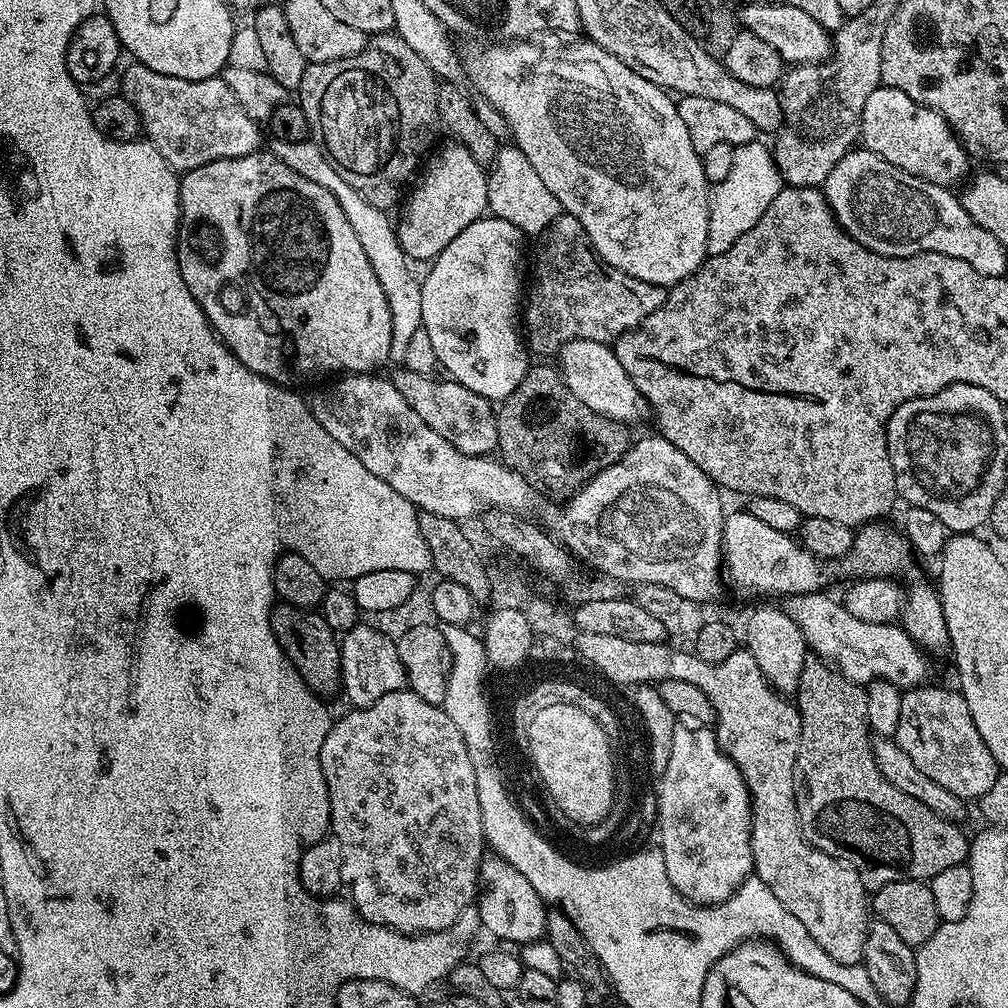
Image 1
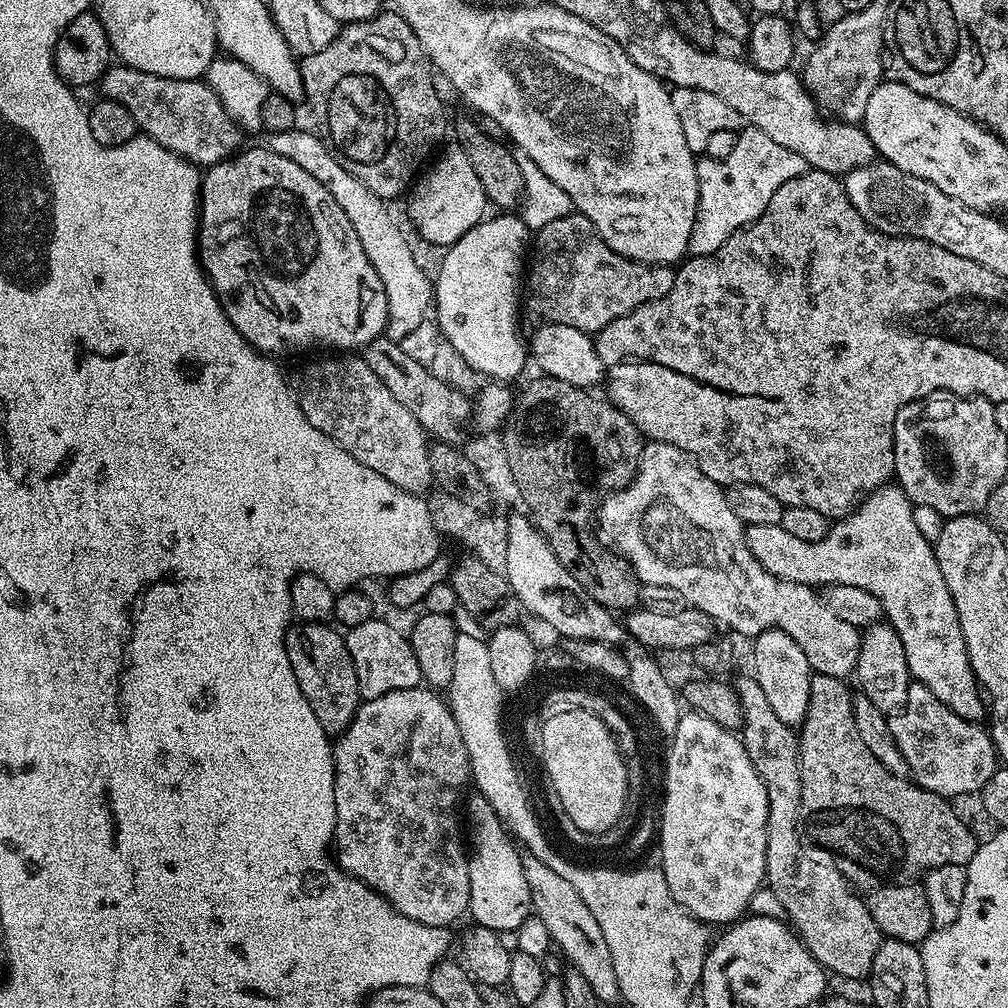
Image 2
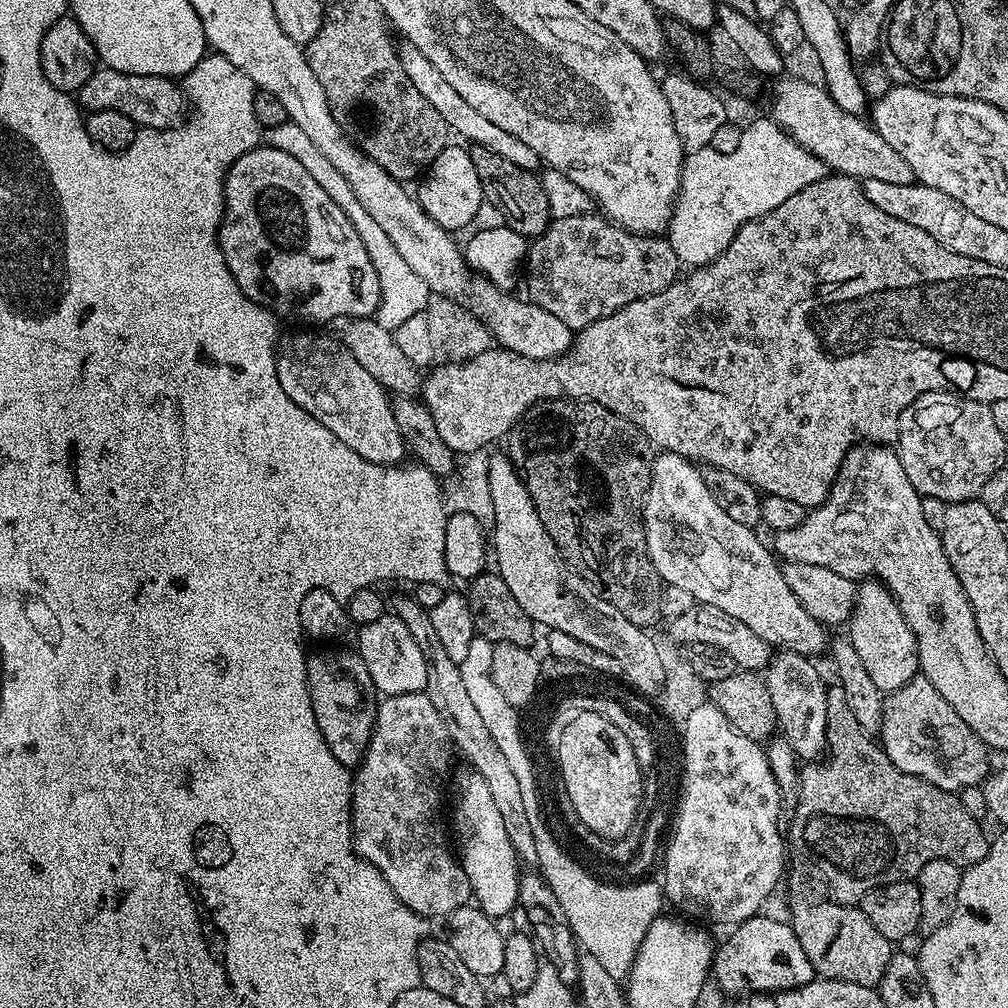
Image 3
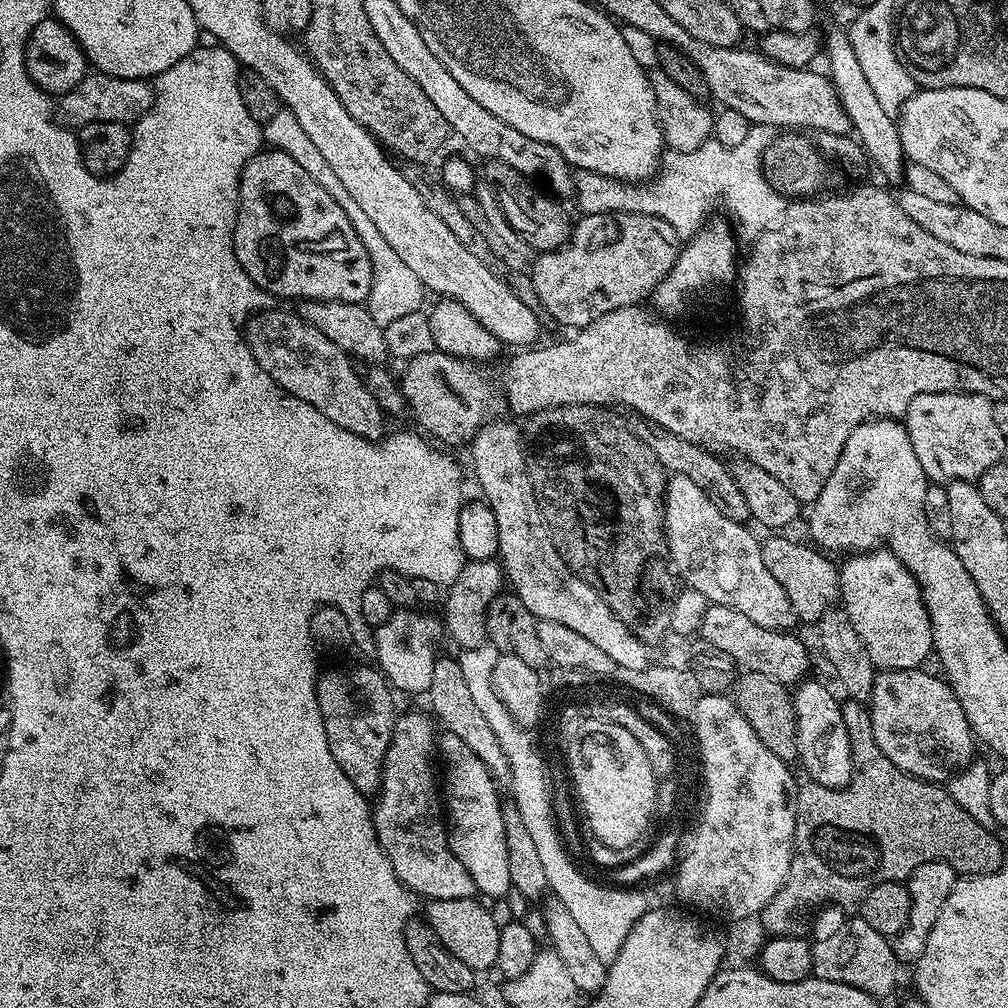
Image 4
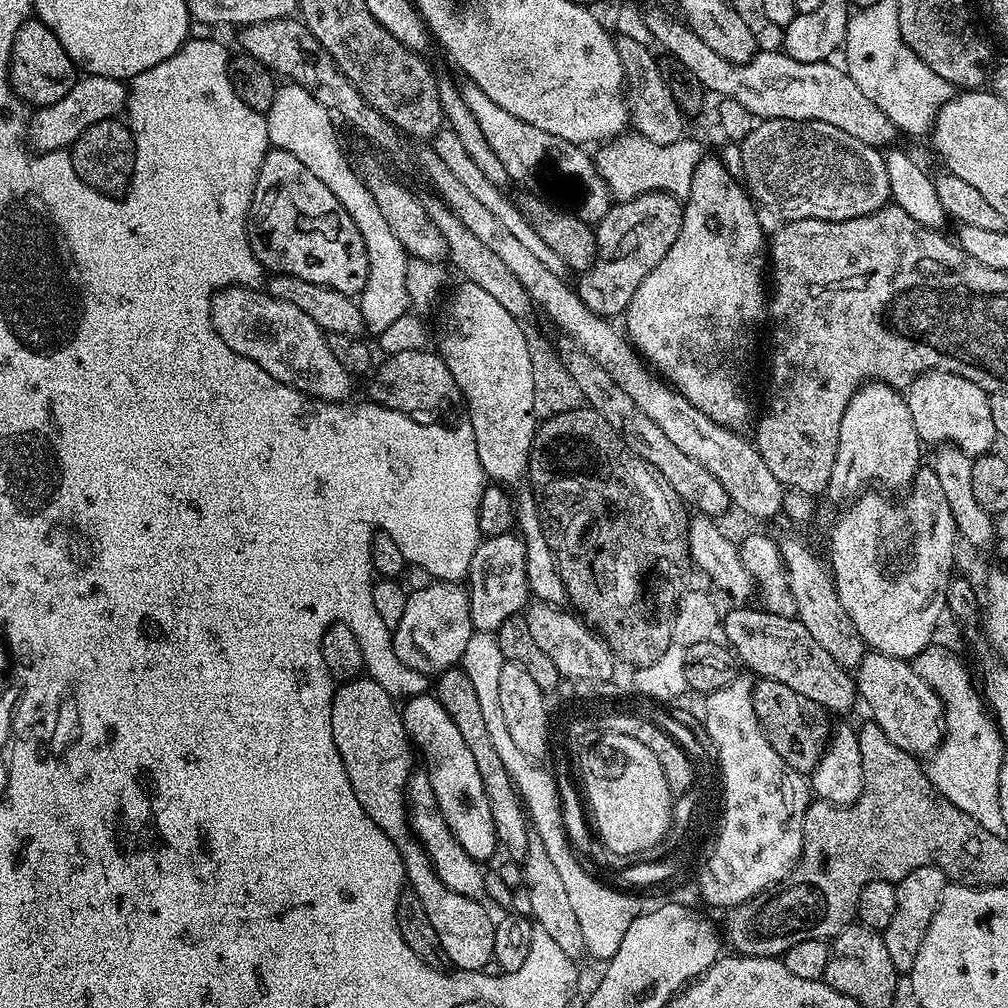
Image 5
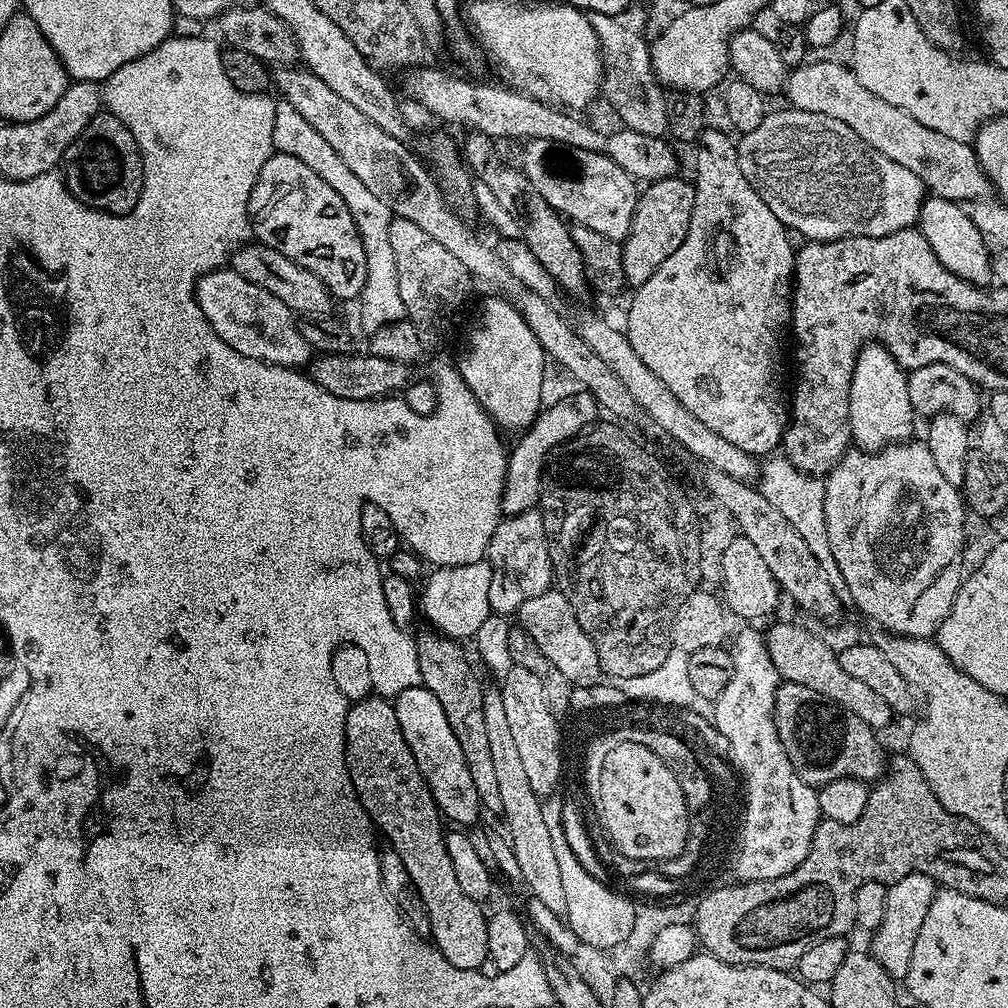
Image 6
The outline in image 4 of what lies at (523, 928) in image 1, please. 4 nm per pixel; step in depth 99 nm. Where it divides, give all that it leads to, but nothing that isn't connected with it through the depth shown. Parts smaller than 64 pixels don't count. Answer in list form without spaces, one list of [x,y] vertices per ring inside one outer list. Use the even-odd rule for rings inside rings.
[[[439,733],[438,756],[444,759],[442,796],[446,801],[446,827],[454,858],[466,866],[466,874],[474,878],[474,886],[481,897],[511,893],[513,887],[510,861],[506,858],[506,826],[502,822],[504,804],[496,789],[499,788],[497,781],[493,780],[490,770],[486,770],[482,758],[478,758],[478,754],[474,754],[474,750],[470,750],[470,746],[454,734]]]

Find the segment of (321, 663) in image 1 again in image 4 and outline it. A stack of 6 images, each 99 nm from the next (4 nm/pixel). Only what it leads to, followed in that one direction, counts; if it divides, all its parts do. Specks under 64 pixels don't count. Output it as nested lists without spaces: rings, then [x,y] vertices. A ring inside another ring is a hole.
[[[348,666],[342,672],[325,674],[324,684],[320,684],[320,708],[324,708],[322,726],[326,726],[330,754],[334,754],[334,762],[342,766],[346,778],[369,798],[379,793],[384,755],[392,741],[398,715],[398,708],[392,705],[393,689],[383,672],[372,668]]]

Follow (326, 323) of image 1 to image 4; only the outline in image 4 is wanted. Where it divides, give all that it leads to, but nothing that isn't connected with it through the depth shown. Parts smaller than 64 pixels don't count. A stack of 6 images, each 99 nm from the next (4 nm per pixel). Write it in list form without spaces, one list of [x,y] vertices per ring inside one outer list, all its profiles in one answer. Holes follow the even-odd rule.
[[[261,150],[246,162],[240,175],[240,213],[236,216],[232,245],[238,262],[242,262],[242,270],[246,270],[253,282],[273,298],[285,296],[296,302],[337,300],[364,304],[370,294],[370,258],[350,218],[346,218],[342,206],[338,206],[338,202],[334,202],[334,198],[330,198],[330,194],[326,194],[326,190],[322,190],[322,186],[285,152]]]

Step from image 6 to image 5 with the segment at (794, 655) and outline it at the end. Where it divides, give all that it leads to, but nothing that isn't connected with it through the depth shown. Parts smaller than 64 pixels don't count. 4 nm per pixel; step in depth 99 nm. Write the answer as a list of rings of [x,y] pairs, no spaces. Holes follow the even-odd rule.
[[[732,606],[729,612],[725,611],[722,616],[722,636],[729,648],[732,649],[737,661],[744,664],[749,673],[765,680],[782,682],[782,686],[790,686],[790,690],[798,690],[805,698],[814,698],[829,713],[848,712],[852,703],[857,703],[858,693],[853,673],[843,668],[834,658],[830,658],[828,651],[810,635],[810,630],[802,626],[798,618],[779,616],[773,612],[765,612],[763,607],[748,608],[752,606]]]

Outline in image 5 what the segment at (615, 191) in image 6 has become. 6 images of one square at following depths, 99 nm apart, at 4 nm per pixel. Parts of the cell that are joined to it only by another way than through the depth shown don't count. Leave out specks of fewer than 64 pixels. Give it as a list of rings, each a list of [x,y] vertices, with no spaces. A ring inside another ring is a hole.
[[[461,83],[459,89],[470,114],[474,114],[481,126],[488,126],[484,128],[484,133],[490,142],[490,150],[494,150],[498,162],[502,162],[513,185],[521,184],[519,187],[524,190],[535,189],[535,184],[540,180],[540,171],[549,160],[556,167],[556,172],[548,176],[549,190],[554,195],[561,196],[565,200],[563,203],[586,223],[593,226],[600,223],[600,219],[607,214],[614,201],[599,170],[596,169],[595,159],[591,155],[587,156],[584,153],[587,151],[581,145],[571,144],[554,134],[546,134],[534,126],[523,124],[518,118],[514,118],[514,114],[506,114],[506,110],[502,110],[498,102],[490,102],[490,98],[486,98],[486,94],[482,94],[482,90],[478,90],[474,83]],[[488,124],[492,124],[492,128]]]

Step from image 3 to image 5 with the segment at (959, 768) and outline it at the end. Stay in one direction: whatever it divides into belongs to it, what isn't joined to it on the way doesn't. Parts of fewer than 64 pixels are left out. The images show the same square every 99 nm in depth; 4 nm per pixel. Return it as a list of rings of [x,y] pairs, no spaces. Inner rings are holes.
[[[868,650],[865,651],[862,662],[854,670],[854,679],[859,699],[862,704],[864,700],[865,706],[872,711],[871,719],[882,730],[882,734],[886,734],[886,738],[890,738],[894,746],[906,750],[914,757],[931,757],[944,740],[944,707],[936,691],[926,682],[926,678],[918,678],[909,661]]]

